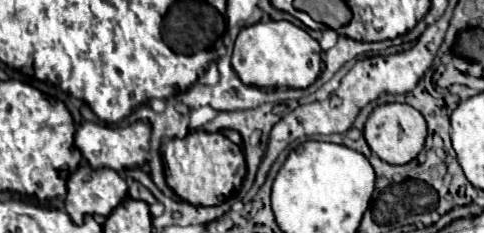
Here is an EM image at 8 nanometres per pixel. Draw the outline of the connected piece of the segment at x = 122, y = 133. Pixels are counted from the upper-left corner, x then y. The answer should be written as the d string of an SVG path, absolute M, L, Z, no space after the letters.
M85 121L77 127L77 133L75 133L75 145L77 145L77 149L81 149L87 163L93 165L93 169L109 167L115 171L141 167L149 157L149 139L151 139L151 127L143 121L131 123L127 127Z

